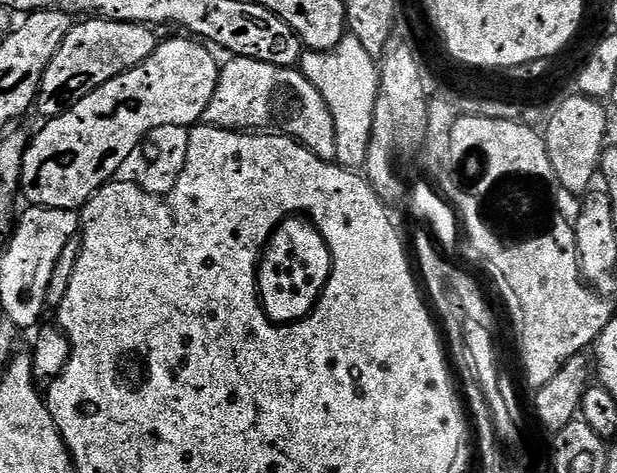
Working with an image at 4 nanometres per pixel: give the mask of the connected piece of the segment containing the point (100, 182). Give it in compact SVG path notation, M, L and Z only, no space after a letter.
M181 37L185 39L169 39L158 42L157 48L151 53L151 57L147 57L138 67L133 67L129 71L125 71L121 75L116 75L111 81L107 81L99 89L95 89L91 93L87 93L74 107L63 112L59 117L48 120L44 124L45 128L38 133L37 136L28 140L25 148L25 156L23 157L23 165L21 166L21 182L19 184L20 194L25 194L25 203L34 207L54 207L55 209L67 209L68 211L77 211L84 207L98 189L105 186L112 179L113 174L123 165L123 161L127 161L127 157L131 155L135 149L135 145L139 145L140 137L143 133L149 133L151 129L159 129L163 125L179 125L180 127L191 127L202 122L205 115L207 105L211 105L211 97L215 97L215 89L217 82L221 76L221 68L219 59L212 55L214 52L210 50L204 42L198 41L193 37Z

